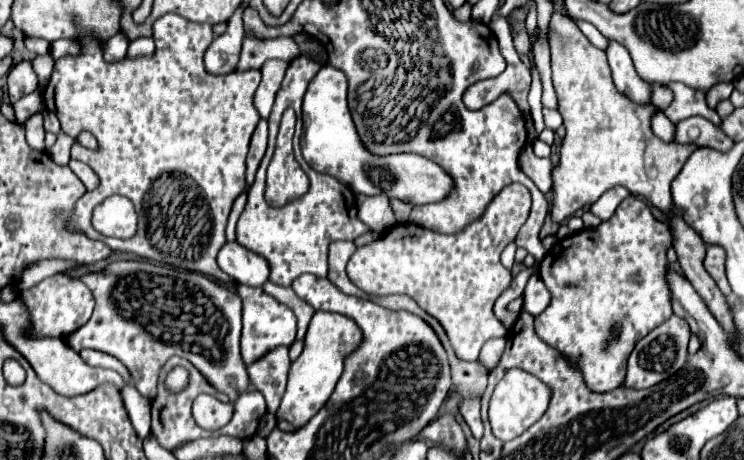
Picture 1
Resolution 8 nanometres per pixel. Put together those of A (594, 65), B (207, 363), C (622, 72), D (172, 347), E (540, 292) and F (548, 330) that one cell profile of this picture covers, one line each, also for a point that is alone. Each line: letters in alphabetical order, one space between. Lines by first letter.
A
B D
C
E
F

